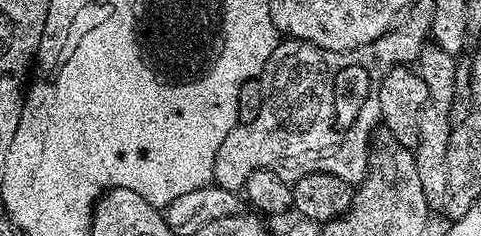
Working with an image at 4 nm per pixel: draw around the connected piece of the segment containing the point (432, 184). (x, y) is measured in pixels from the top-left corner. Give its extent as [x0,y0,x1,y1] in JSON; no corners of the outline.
[415,42,458,206]

